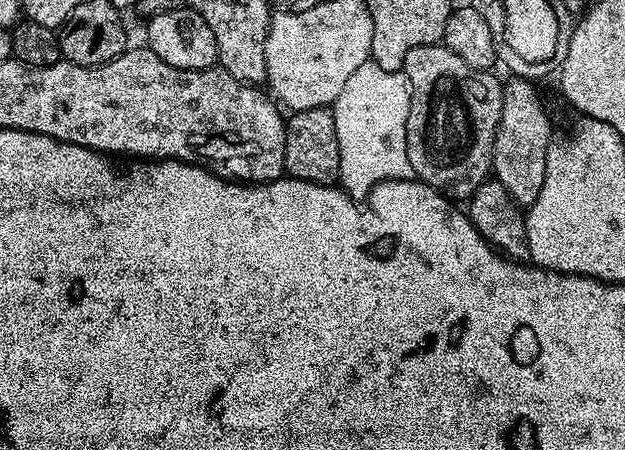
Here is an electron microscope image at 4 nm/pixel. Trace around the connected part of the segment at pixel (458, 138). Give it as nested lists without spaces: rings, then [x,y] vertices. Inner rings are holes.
[[[442,42],[429,44],[428,46],[416,46],[416,50],[408,50],[408,54],[402,63],[402,71],[405,72],[406,81],[410,84],[410,109],[408,110],[408,122],[406,123],[406,153],[408,154],[408,162],[412,162],[414,176],[422,183],[435,188],[437,192],[442,193],[451,201],[469,201],[470,197],[474,195],[474,191],[488,179],[492,172],[494,139],[496,138],[496,130],[500,126],[500,114],[502,113],[503,81],[501,79],[498,81],[493,76],[495,74],[493,71],[468,66],[468,62],[464,62],[464,58],[452,54],[452,50]]]

